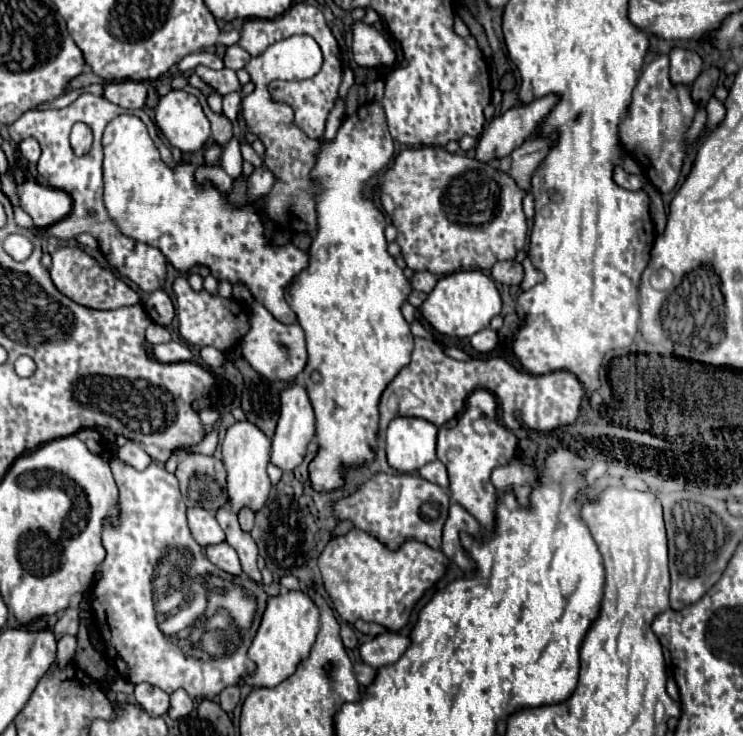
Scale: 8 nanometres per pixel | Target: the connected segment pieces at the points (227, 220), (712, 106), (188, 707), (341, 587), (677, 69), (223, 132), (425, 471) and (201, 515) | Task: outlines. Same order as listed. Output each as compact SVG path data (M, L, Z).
M119 115L113 119L103 135L103 181L105 181L105 209L109 217L115 221L115 225L123 231L123 235L157 247L165 259L179 271L189 273L191 267L203 265L215 275L217 281L229 281L231 285L241 283L245 285L255 301L259 301L279 323L291 325L297 323L295 313L285 301L285 287L289 281L307 267L307 251L295 247L293 243L287 243L283 247L271 245L271 241L265 237L265 225L261 213L253 205L235 207L227 201L227 197L213 185L211 181L197 183L195 171L197 165L191 161L181 161L175 167L169 167L161 161L157 147L153 145L145 123L135 121L135 115Z
M715 97L709 99L707 103L707 131L713 131L715 127L719 127L719 123L723 121L723 115L725 115L725 107L723 103L719 103Z
M177 689L171 695L171 707L169 707L169 717L171 719L181 719L185 715L189 715L193 711L193 701L189 699L189 695L183 689Z
M359 529L331 539L319 557L323 585L339 617L347 623L357 619L379 623L389 631L401 631L409 623L417 601L445 577L449 567L451 559L441 549L431 549L423 541L407 539L391 551L385 543Z
M673 49L669 57L671 57L671 83L691 85L701 73L703 61L695 51Z
M187 85L184 90L197 97L211 124L212 137L221 146L225 146L233 136L230 121L223 114L216 114L210 109L205 96L201 93L201 91L199 91L199 89Z
M435 459L435 461L427 463L427 465L423 465L423 467L419 469L419 475L421 475L423 479L431 481L431 483L437 483L437 485L441 485L445 491L447 491L447 487L449 487L447 469L445 469L445 465L443 465L439 459Z
M191 507L187 511L187 519L189 519L189 529L191 529L193 537L201 547L219 545L225 541L225 533L219 527L213 513L209 513L201 507Z

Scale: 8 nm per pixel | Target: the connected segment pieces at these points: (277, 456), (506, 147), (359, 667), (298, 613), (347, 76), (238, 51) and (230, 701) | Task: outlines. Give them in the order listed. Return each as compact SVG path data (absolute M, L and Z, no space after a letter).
M297 381L287 383L287 387L281 391L281 417L277 423L277 431L273 437L273 449L271 449L271 463L281 467L283 471L293 471L305 457L307 443L315 435L315 417L311 409L309 395L303 385Z
M547 95L547 99L535 99L535 103L527 103L527 107L515 105L503 115L495 117L477 141L475 159L489 163L493 159L511 155L511 151L521 147L527 135L531 135L531 131L535 131L535 127L547 119L551 107L555 107L555 95Z
M357 663L355 665L355 675L357 675L357 681L363 687L369 687L375 681L375 669L371 665L367 665L367 663Z
M311 589L285 591L281 595L271 597L267 601L261 627L249 647L249 657L255 661L257 669L253 675L245 677L245 683L251 683L253 687L273 687L287 679L295 671L297 663L309 655L309 649L319 633L319 627L321 609L313 599Z
M345 68L343 70L342 82L338 90L338 97L345 101L349 89L354 85L354 83L353 71L350 68Z
M233 45L233 47L225 49L223 61L225 61L225 67L229 67L229 69L245 69L247 59L251 59L251 57L239 45Z
M235 685L235 687L227 687L227 689L221 691L221 695L219 695L219 705L223 707L223 711L231 713L237 703L239 703L239 687L237 687L237 685Z

